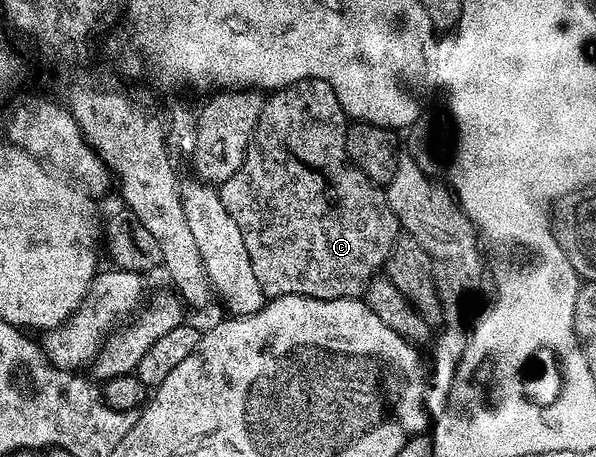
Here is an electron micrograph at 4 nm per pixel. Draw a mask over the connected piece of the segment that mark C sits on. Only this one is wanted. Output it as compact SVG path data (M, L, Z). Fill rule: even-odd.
M300 80L296 84L287 84L285 88L277 88L265 99L262 114L258 118L254 134L250 137L242 166L238 166L238 170L225 184L219 185L222 206L226 208L226 214L230 214L230 218L238 224L238 230L242 230L242 242L246 242L246 254L249 255L254 275L265 297L309 296L319 300L338 298L355 300L363 297L374 277L387 265L396 240L402 235L398 218L394 210L390 210L387 191L372 181L361 168L353 166L352 161L349 160L344 149L344 135L347 132L348 124L344 107L338 102L334 90L324 80Z

